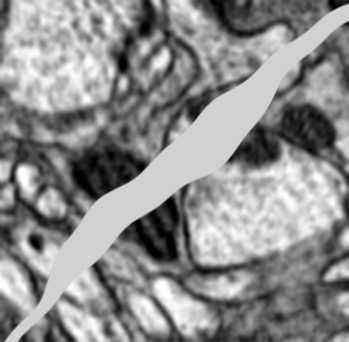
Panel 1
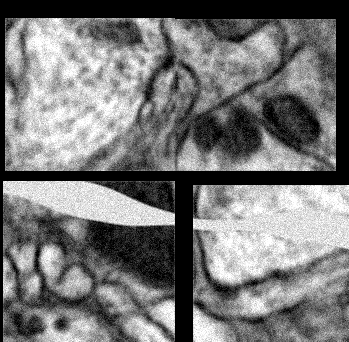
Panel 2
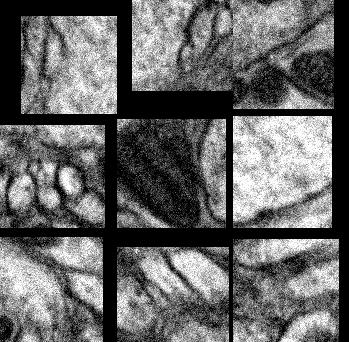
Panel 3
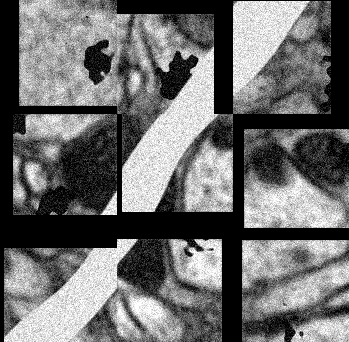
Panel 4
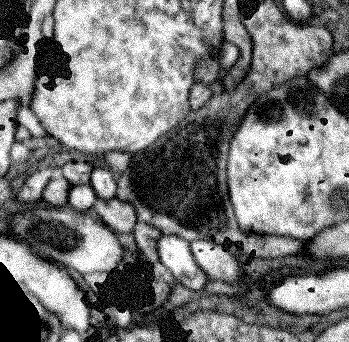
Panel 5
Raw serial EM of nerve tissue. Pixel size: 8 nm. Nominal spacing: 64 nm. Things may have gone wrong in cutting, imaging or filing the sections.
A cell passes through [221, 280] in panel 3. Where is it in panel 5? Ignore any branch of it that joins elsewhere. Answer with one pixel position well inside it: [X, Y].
[214, 261]

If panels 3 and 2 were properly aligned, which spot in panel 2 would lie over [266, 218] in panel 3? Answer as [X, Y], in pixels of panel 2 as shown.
[272, 279]

